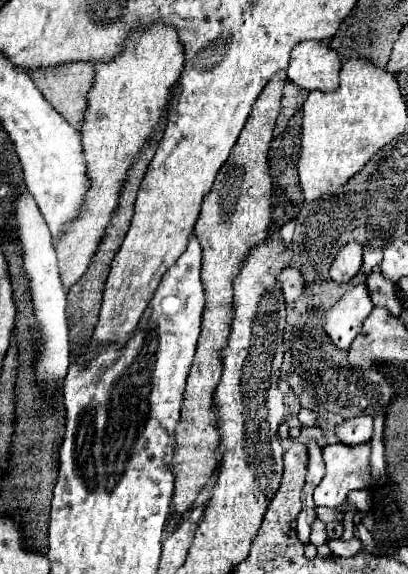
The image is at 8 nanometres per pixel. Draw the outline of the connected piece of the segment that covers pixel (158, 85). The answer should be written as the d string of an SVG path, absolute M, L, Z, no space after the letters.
M155 23L151 29L135 33L119 57L115 57L111 63L95 65L95 69L97 73L89 93L89 109L81 129L91 189L87 193L81 217L67 225L67 231L55 243L65 291L87 271L91 257L105 237L105 229L109 227L113 213L119 207L119 197L131 165L135 165L141 151L159 129L171 85L175 85L183 71L183 47L175 35L175 29Z

